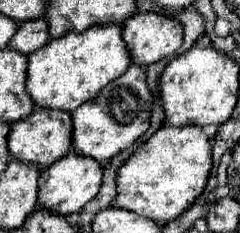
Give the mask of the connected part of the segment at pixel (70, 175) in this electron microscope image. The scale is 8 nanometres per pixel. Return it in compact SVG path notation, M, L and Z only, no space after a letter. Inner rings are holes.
M73 149L51 167L47 167L39 177L39 207L49 209L59 215L73 215L79 213L87 201L91 201L101 187L103 181L103 167L85 155L75 153Z

